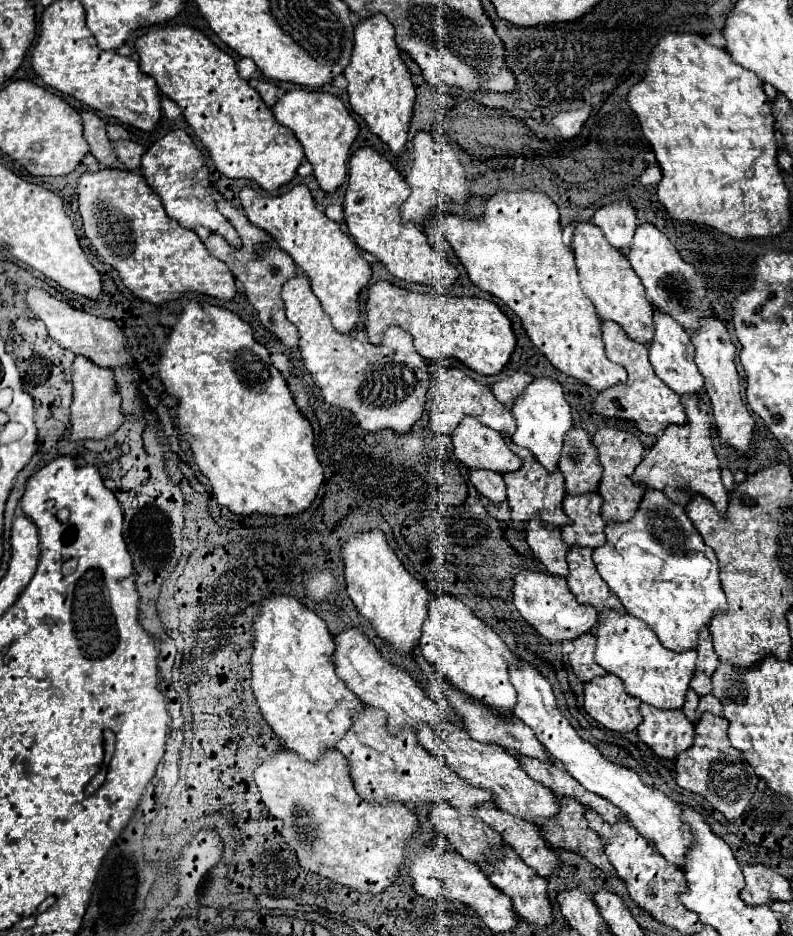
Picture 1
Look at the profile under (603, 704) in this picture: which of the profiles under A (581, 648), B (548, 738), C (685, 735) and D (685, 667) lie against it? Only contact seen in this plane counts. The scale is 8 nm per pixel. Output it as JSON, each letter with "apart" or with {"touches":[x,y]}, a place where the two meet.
{"A":{"touches":[596,677]},"B":"apart","C":{"touches":[640,715]},"D":{"touches":[623,687]}}

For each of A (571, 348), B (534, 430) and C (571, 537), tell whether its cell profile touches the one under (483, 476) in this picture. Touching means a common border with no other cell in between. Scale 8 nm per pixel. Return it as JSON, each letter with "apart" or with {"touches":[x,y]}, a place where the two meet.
{"A":"apart","B":"apart","C":"apart"}

